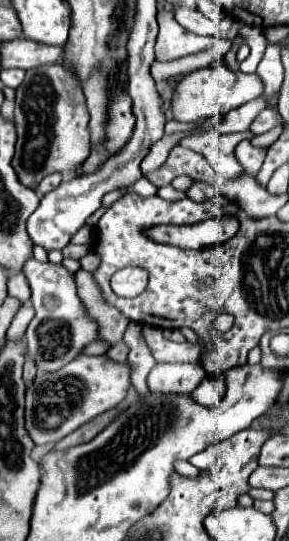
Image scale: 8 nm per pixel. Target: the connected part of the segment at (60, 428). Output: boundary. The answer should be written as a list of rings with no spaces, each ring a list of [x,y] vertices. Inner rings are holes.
[[[80,354],[58,372],[38,372],[26,392],[26,430],[36,444],[56,444],[98,414],[116,408],[128,394],[132,366],[114,362],[108,356]]]

